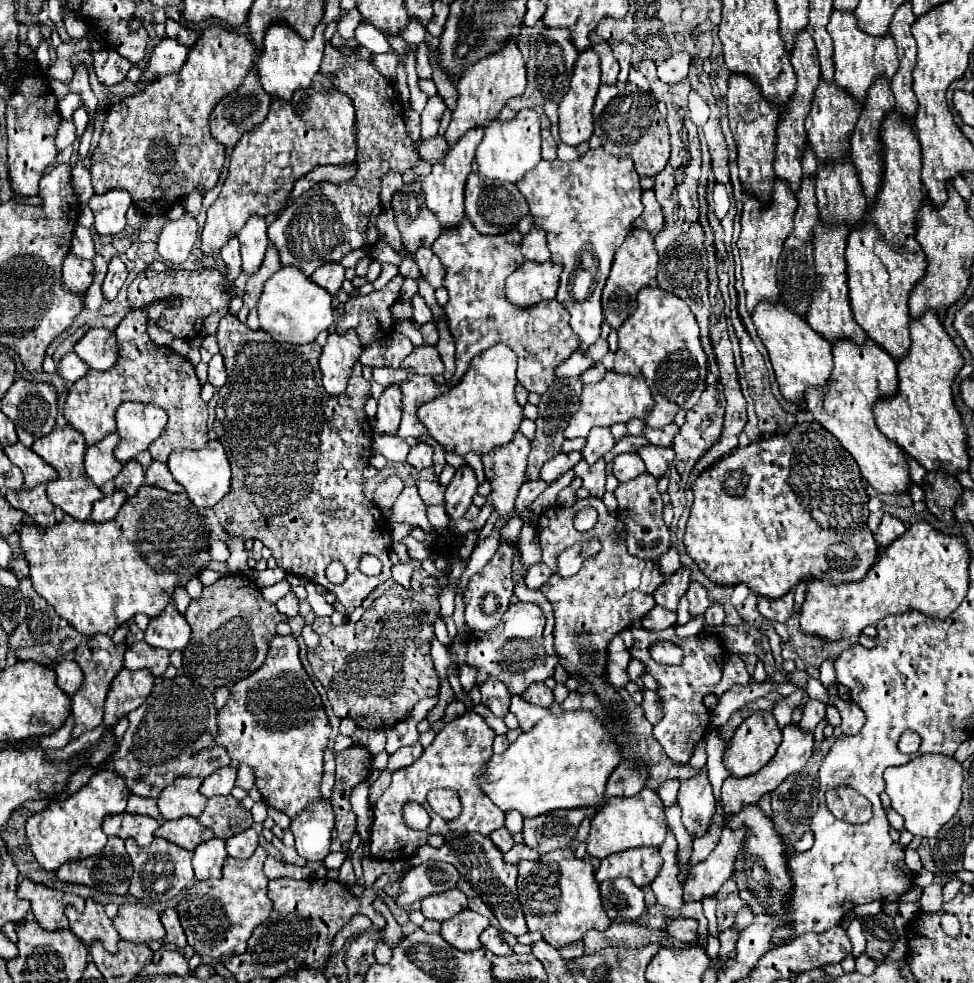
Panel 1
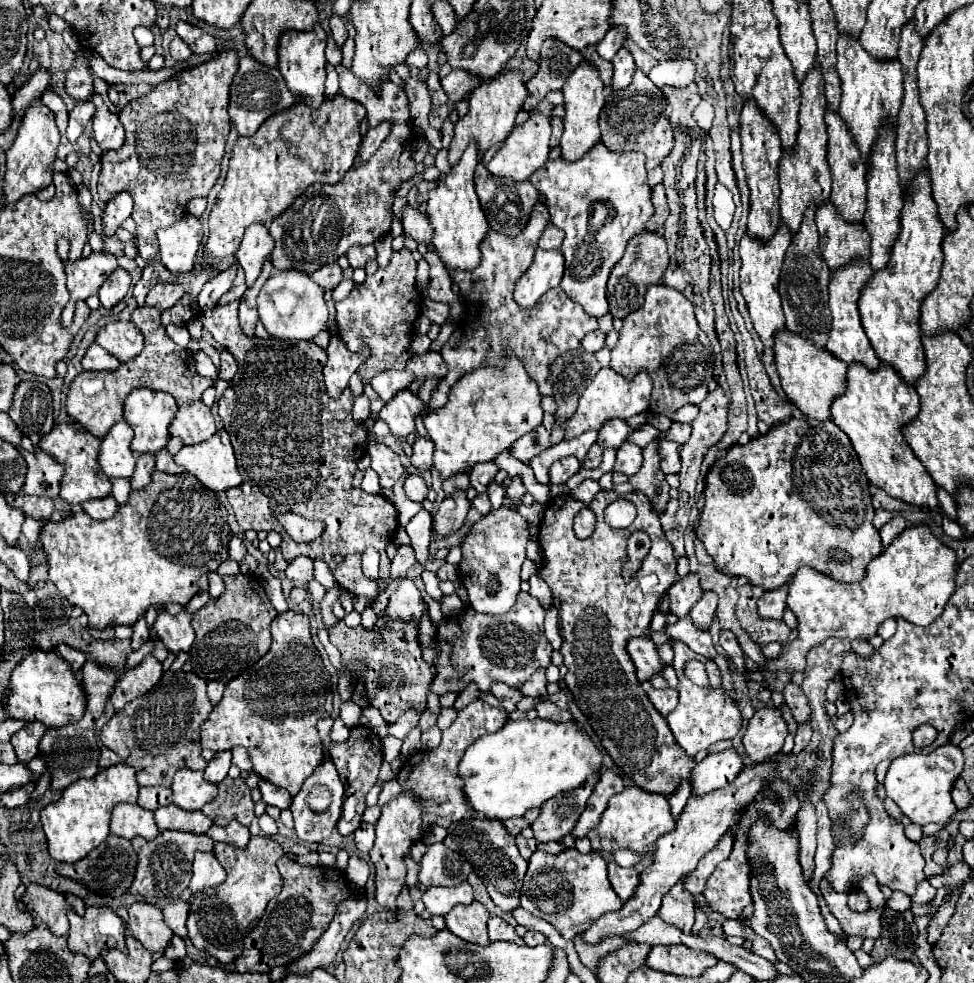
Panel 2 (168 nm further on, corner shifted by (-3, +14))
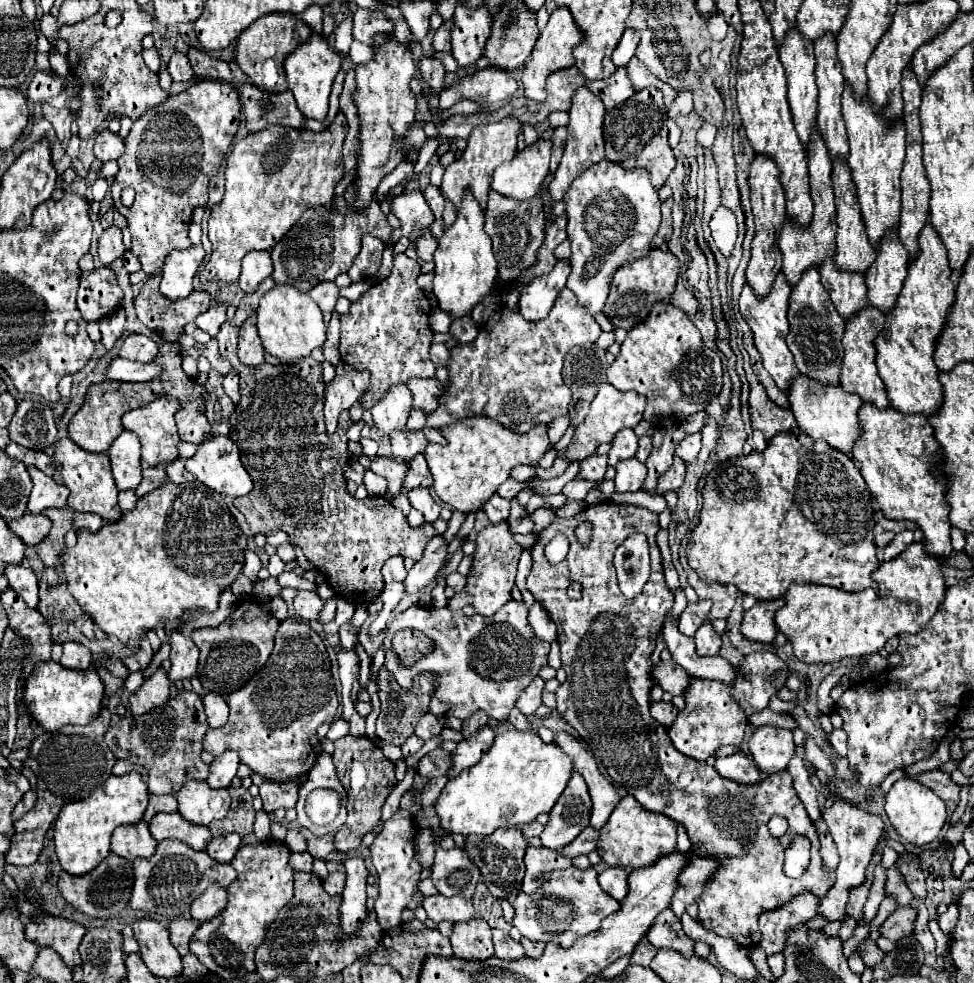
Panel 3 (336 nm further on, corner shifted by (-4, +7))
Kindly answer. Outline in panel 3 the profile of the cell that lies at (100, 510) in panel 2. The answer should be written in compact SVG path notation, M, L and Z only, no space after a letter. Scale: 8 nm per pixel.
M75 513L73 515L73 527L75 529L91 529L97 531L103 525L103 519L93 513Z

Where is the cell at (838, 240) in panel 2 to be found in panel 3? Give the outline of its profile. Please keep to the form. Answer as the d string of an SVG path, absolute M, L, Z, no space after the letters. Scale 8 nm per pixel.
M833 261L823 263L823 267L819 269L819 275L841 319L851 319L851 315L855 315L859 307L867 307L867 285L863 275L841 273Z

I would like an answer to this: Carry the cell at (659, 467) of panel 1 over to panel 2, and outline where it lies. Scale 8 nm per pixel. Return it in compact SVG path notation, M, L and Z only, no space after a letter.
M658 440L658 452L660 452L660 468L664 474L672 474L680 470L680 444L674 444L670 440Z

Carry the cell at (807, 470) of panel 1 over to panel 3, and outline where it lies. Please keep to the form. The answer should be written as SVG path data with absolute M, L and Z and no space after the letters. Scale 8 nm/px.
M779 433L775 435L769 443L767 449L763 453L753 451L751 455L745 457L737 457L737 459L729 459L719 463L715 469L709 471L707 479L705 479L705 487L703 487L703 507L701 507L701 519L699 525L693 529L691 537L689 537L689 545L687 545L687 561L689 567L697 571L697 575L705 581L705 583L721 583L721 585L729 585L733 583L741 593L755 597L757 601L773 601L773 599L781 599L791 583L815 583L815 585L827 585L827 587L835 587L835 589L843 589L843 591L865 591L867 587L873 585L871 573L879 567L879 559L877 559L877 547L873 541L873 529L875 529L875 519L873 519L873 499L871 493L855 465L855 461L847 455L843 455L841 451L829 447L825 441L813 441L809 439L805 433Z

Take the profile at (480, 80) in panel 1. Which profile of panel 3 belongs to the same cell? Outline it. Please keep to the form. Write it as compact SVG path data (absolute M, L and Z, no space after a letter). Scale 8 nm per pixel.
M503 119L501 123L489 123L485 127L475 127L475 131L467 139L467 149L463 151L463 155L459 159L455 159L445 169L443 183L441 183L443 195L455 205L457 211L461 207L465 191L471 191L473 197L479 201L481 209L485 211L485 207L487 207L487 193L489 193L489 187L491 187L493 171L501 163L511 161L517 155L517 135L519 135L519 131L521 131L521 125L515 119Z

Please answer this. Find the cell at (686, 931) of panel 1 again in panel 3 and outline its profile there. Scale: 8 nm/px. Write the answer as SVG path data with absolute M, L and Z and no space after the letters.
M671 909L663 911L659 919L655 919L651 931L645 935L649 943L653 943L655 949L675 949L679 951L685 959L693 955L693 943L687 939L687 935L681 929L681 921L675 917Z

